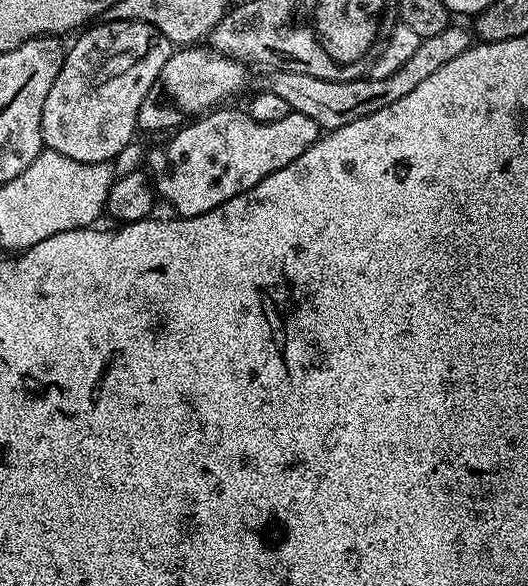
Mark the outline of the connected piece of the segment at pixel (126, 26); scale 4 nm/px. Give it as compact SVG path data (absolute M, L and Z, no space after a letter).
M102 21L91 24L83 33L86 34L74 46L66 49L60 75L56 75L56 83L52 83L48 99L44 99L42 143L47 150L59 152L80 163L110 163L126 144L135 140L140 103L144 103L144 95L148 95L160 71L164 71L172 44L156 27L146 22Z

